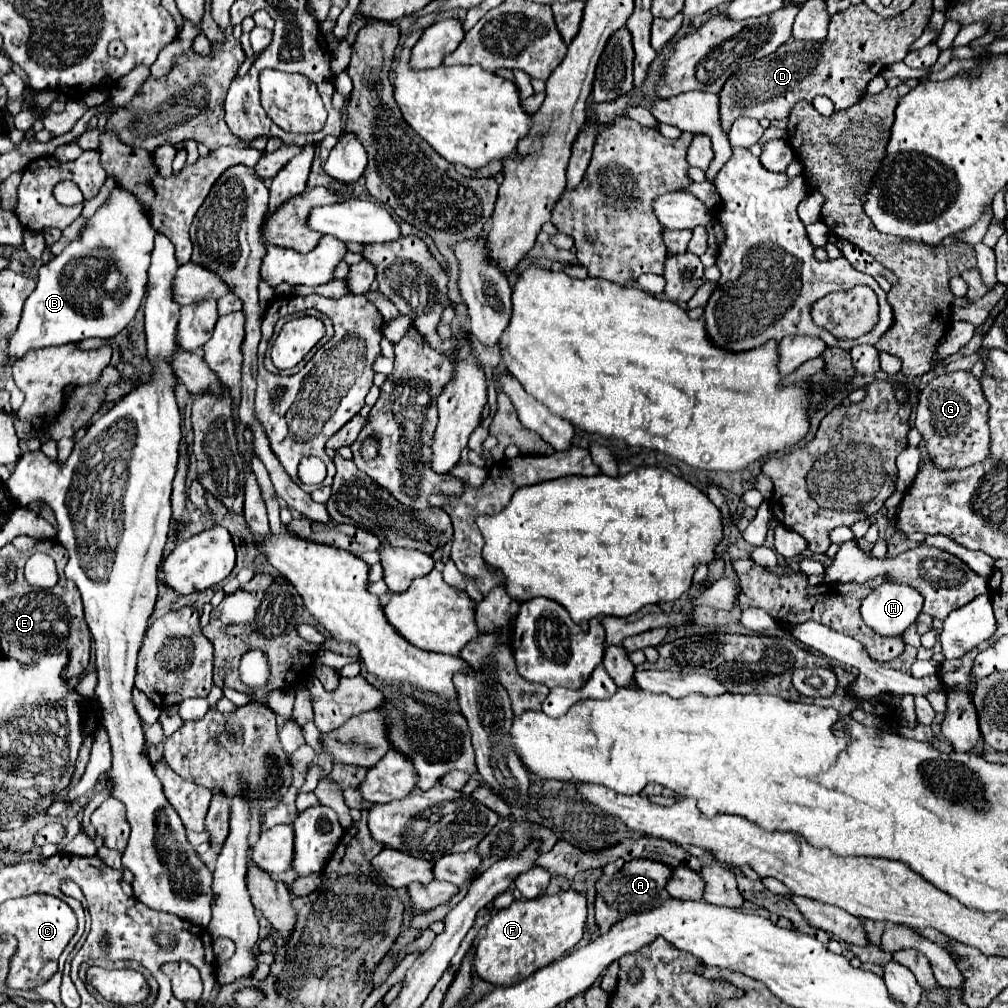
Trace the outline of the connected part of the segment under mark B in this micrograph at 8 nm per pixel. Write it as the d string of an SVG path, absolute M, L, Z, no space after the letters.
M115 186L111 196L85 222L85 226L81 228L81 234L59 256L55 256L51 262L39 268L37 288L25 300L19 326L9 338L7 364L13 366L13 362L23 358L29 350L81 342L85 338L113 338L115 334L119 334L133 320L145 296L147 268L151 264L153 238L155 238L155 230L141 202L137 202L133 194L129 194L129 190L121 190L119 186Z

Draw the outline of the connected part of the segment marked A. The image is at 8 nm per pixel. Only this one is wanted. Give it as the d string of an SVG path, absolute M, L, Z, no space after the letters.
M631 860L631 862L625 862L619 872L611 876L603 874L595 882L595 920L599 930L605 934L621 918L643 910L651 910L661 902L669 900L671 896L665 890L665 882L669 880L669 874L671 870L665 864L653 862L653 860Z

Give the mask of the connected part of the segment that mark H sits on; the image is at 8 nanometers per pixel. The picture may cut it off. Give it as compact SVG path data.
M887 580L873 588L861 604L861 616L881 636L901 636L921 612L921 594L905 584Z

